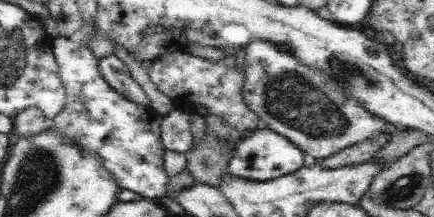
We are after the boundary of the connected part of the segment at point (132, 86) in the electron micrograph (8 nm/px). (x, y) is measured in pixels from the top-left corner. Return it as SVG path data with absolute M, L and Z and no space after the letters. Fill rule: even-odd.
M115 54L100 58L98 68L104 76L104 80L114 90L138 104L150 106L150 100L146 97L142 86L132 79L128 66Z

